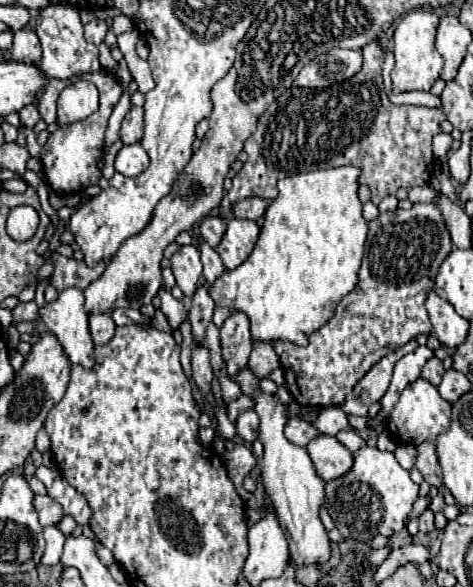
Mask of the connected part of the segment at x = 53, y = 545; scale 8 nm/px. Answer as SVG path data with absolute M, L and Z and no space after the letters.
M46 527L44 539L46 539L46 553L44 553L40 565L56 565L62 557L66 535L58 527Z

